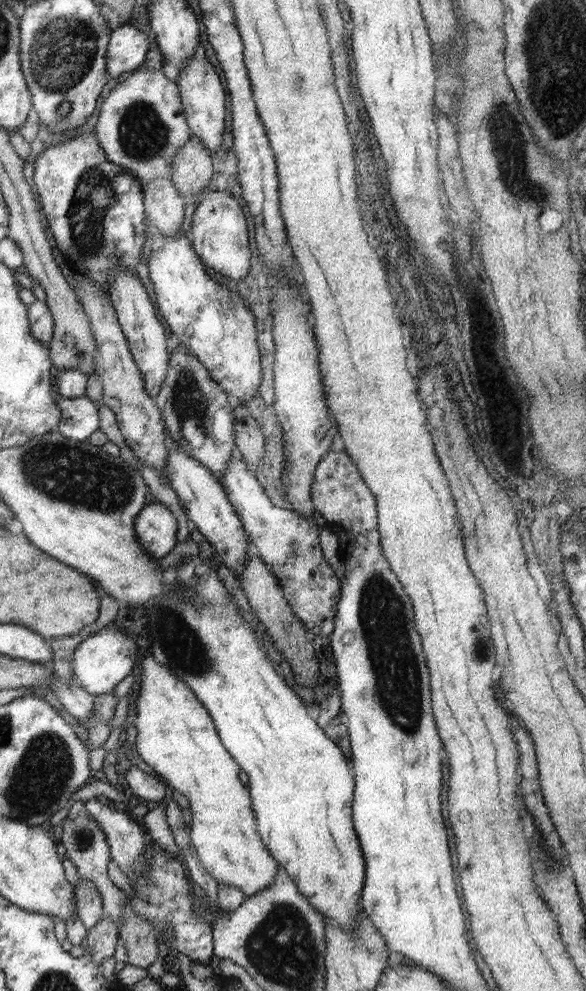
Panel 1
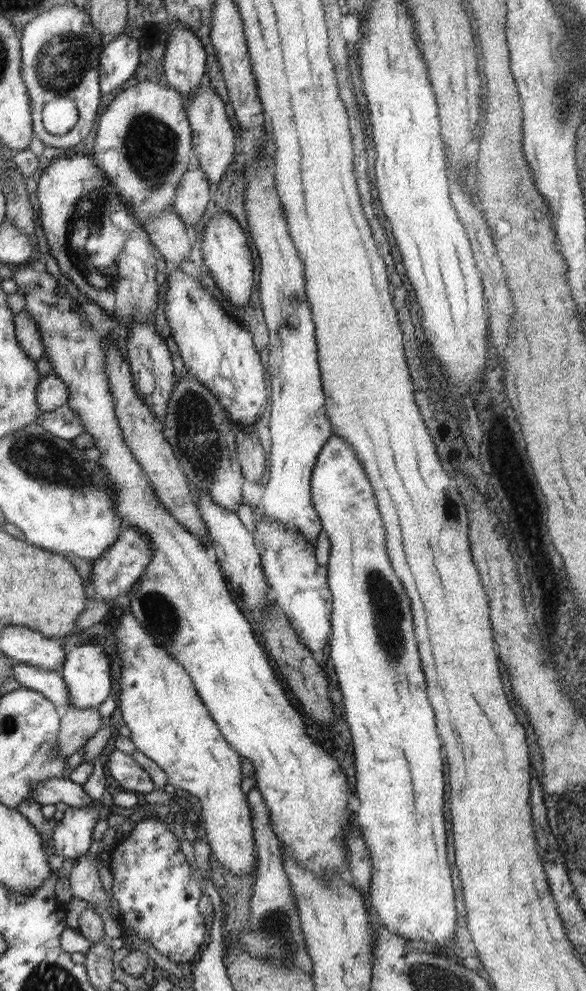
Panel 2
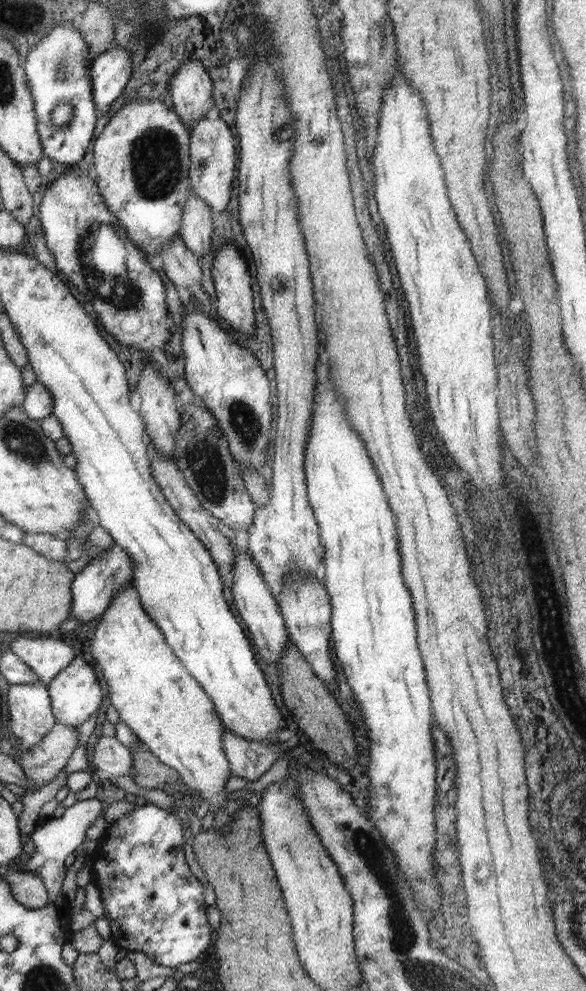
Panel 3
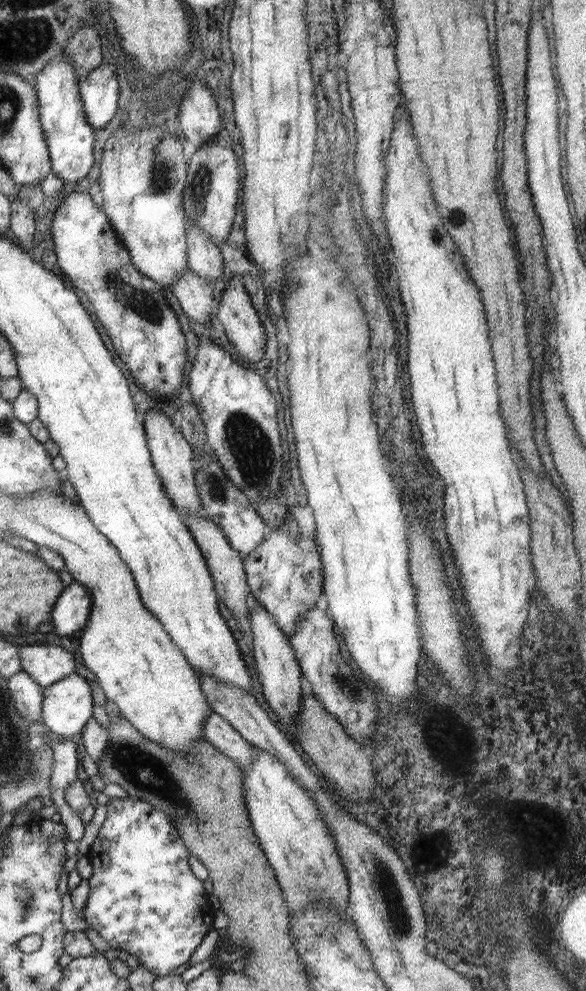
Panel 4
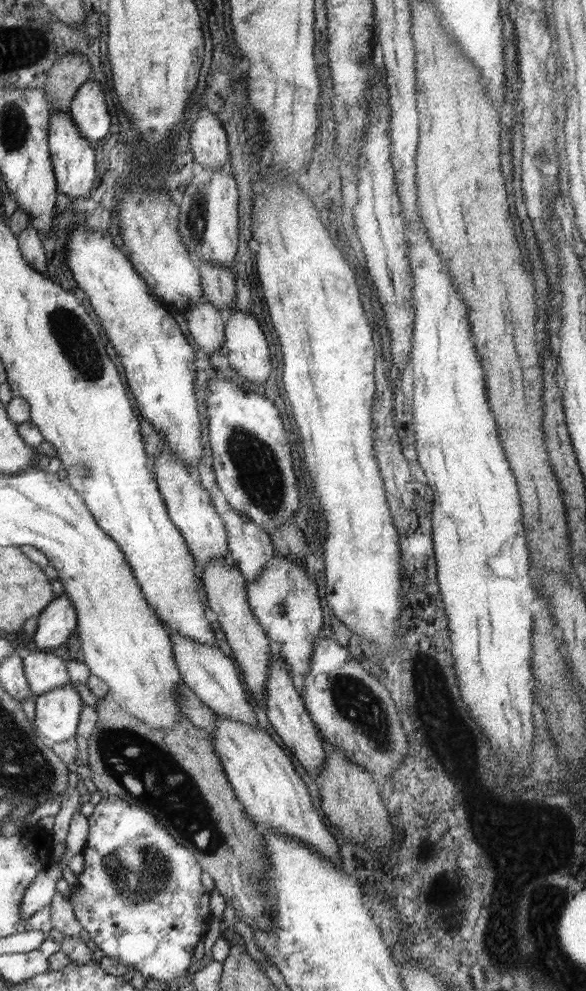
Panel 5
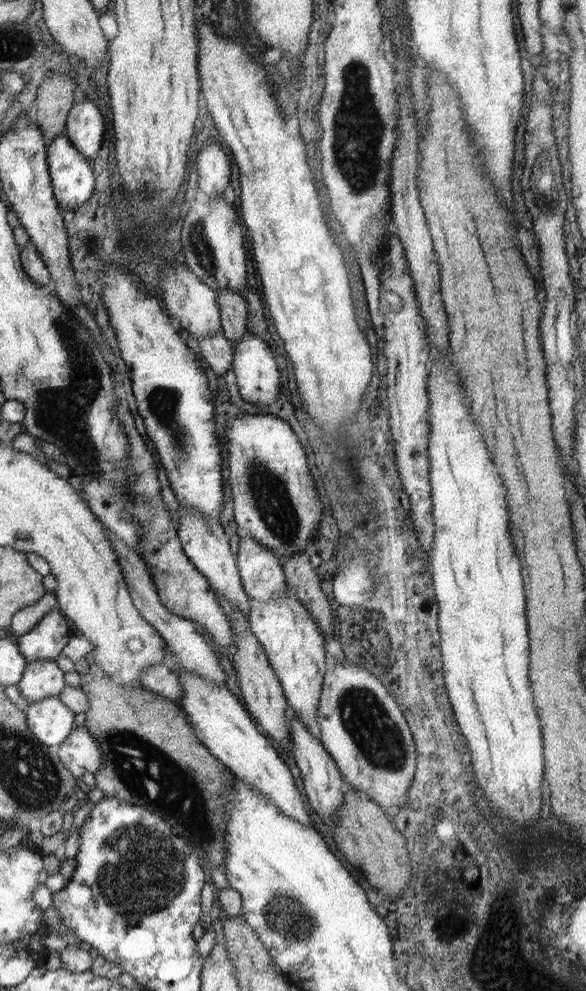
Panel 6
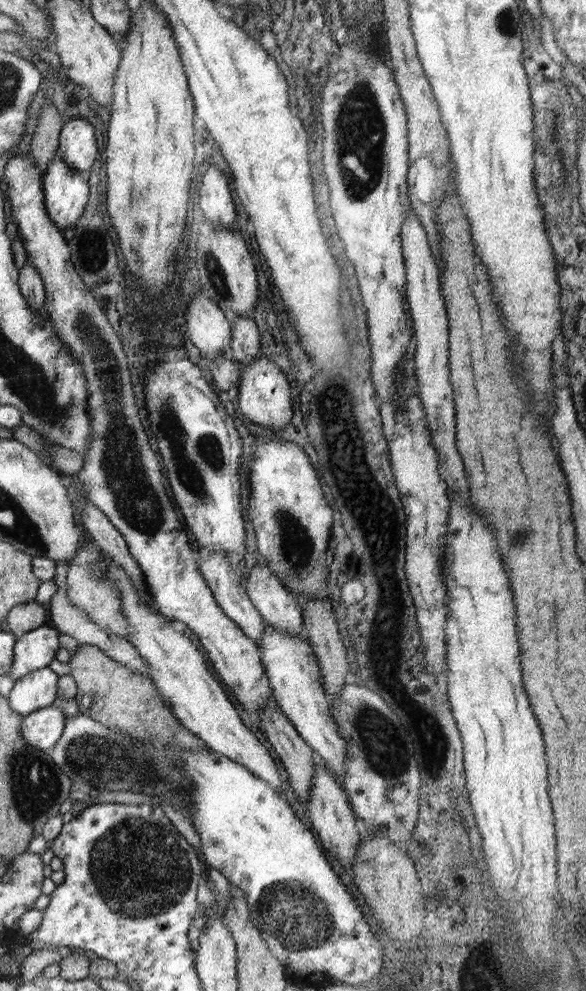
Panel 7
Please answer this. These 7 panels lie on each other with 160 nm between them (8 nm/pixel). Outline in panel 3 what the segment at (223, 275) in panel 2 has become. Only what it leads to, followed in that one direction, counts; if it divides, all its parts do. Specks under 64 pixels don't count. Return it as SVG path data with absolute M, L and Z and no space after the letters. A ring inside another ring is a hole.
M189 195L184 203L179 235L186 248L199 259L210 253L210 248L212 248L210 242L212 242L214 232L213 217L210 207L199 196ZM232 244L222 245L216 253L212 268L212 278L216 288L216 304L218 316L224 319L230 326L244 334L252 337L254 335L255 311L253 304L253 294L251 286L251 276L246 264L246 259L241 255L237 246Z

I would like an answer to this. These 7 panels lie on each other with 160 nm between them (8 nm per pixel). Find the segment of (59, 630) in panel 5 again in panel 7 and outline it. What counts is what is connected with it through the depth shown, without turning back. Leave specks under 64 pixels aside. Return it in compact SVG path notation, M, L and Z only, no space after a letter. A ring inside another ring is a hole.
M48 623L16 638L12 671L9 672L11 679L16 681L30 672L48 667L56 659L57 650L61 648L58 633Z

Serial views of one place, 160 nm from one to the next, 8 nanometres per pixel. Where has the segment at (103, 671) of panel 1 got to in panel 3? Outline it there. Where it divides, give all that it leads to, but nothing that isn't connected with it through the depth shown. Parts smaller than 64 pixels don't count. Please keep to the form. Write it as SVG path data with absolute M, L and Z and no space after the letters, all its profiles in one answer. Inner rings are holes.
M79 656L48 684L48 691L57 723L66 726L79 726L85 723L100 708L102 698L104 698L102 685L98 681L94 669Z

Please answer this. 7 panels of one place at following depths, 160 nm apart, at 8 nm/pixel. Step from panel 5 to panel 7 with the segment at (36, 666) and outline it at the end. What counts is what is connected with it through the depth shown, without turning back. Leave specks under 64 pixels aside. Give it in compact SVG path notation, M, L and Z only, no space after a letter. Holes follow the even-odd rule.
M50 667L30 672L15 681L8 694L9 704L22 716L50 706L57 697L57 682L58 674Z

